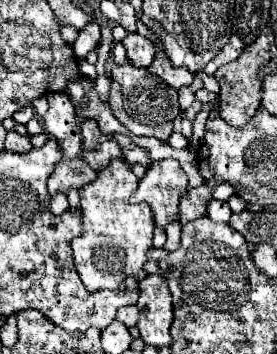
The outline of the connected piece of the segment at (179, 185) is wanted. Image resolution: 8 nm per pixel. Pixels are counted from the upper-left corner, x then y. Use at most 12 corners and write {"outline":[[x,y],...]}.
{"outline":[[177,160],[149,166],[133,204],[147,202],[155,224],[179,218],[187,174]]}

